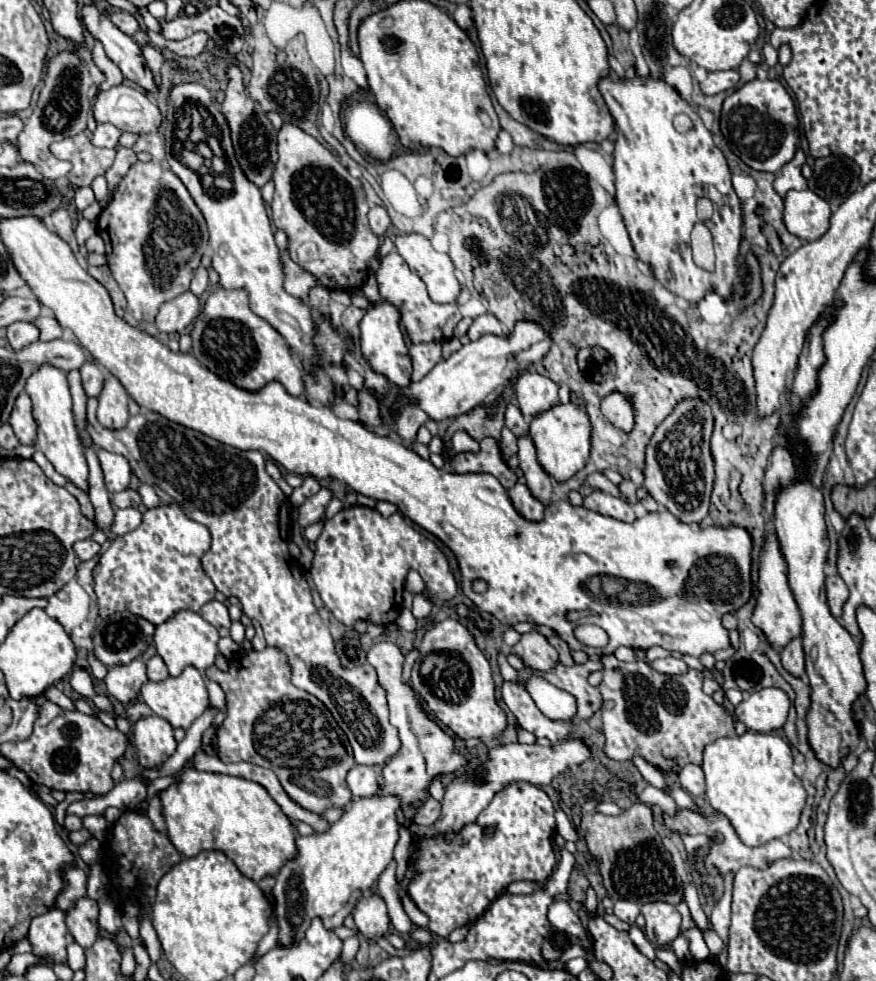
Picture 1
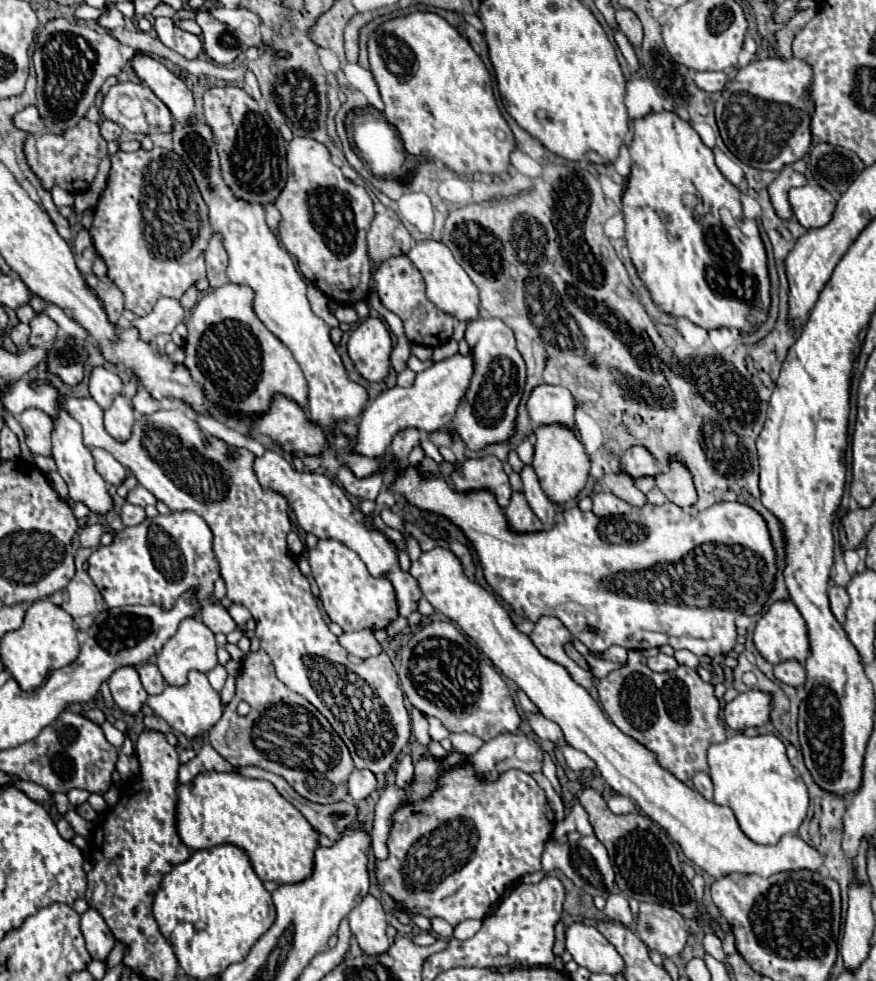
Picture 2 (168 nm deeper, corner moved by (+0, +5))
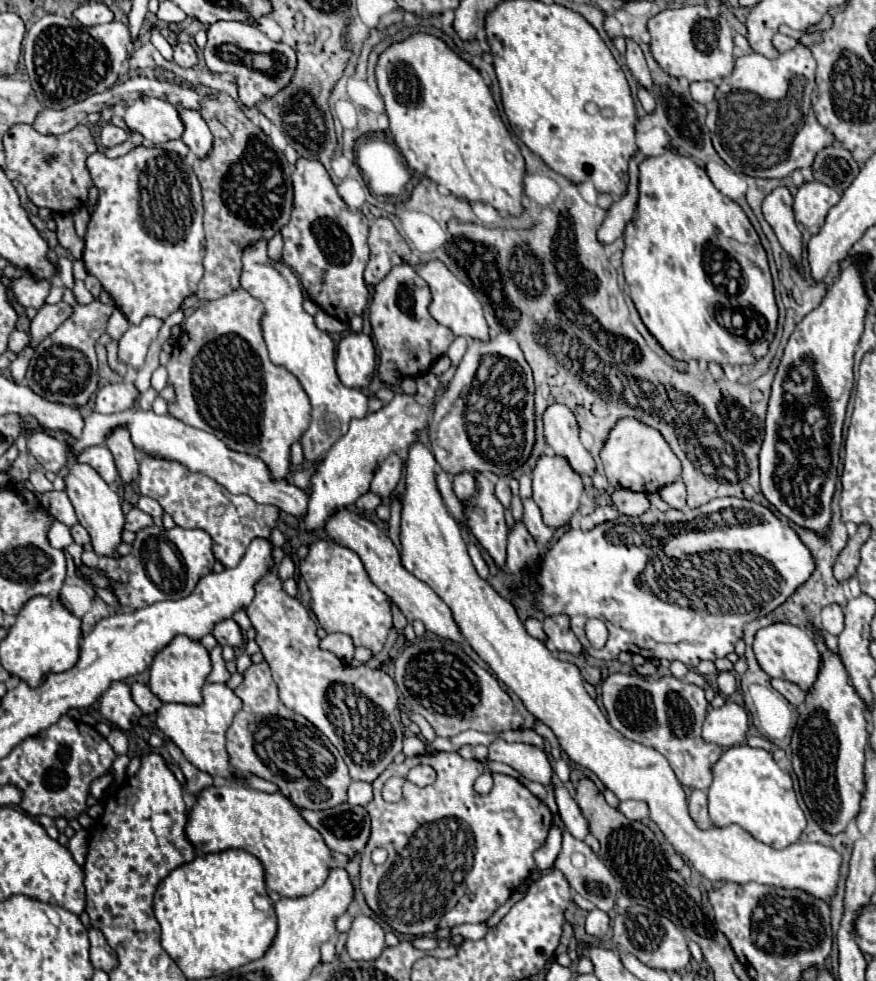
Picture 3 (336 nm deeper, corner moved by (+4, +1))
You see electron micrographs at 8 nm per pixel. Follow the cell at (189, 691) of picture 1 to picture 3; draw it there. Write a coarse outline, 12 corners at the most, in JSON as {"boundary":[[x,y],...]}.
{"boundary":[[204,684],[204,704],[164,704],[156,726],[210,776],[234,780],[226,730],[242,700]]}

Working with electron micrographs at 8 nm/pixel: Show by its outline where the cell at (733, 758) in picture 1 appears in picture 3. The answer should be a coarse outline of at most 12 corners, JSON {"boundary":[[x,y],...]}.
{"boundary":[[724,750],[708,788],[712,826],[772,848],[806,818],[770,752]]}

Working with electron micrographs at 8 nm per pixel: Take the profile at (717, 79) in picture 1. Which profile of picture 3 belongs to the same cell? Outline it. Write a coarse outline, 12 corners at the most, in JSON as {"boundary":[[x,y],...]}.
{"boundary":[[692,82],[690,94],[698,104],[714,100],[712,82]]}

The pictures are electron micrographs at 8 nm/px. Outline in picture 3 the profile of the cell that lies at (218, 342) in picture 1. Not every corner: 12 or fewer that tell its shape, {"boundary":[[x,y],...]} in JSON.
{"boundary":[[262,302],[200,304],[168,414],[290,476],[310,400],[270,362]]}

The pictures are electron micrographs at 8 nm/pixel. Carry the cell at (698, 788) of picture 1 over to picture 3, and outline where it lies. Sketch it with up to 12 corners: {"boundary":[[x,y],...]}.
{"boundary":[[694,790],[688,812],[700,830],[708,830],[708,798],[704,790]]}

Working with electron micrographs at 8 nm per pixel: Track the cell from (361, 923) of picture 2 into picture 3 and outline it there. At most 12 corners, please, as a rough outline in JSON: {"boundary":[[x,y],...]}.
{"boundary":[[356,916],[346,950],[352,960],[376,960],[384,930]]}

